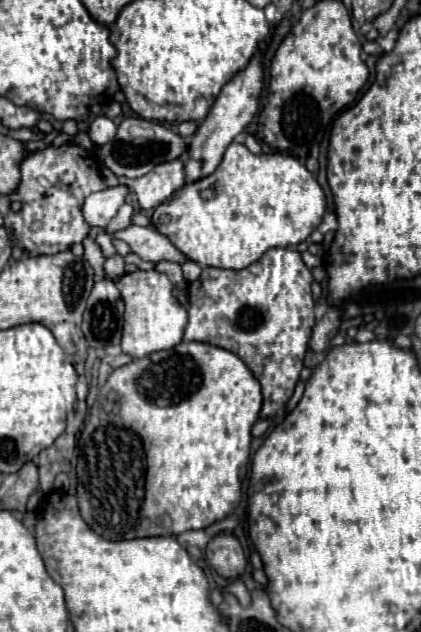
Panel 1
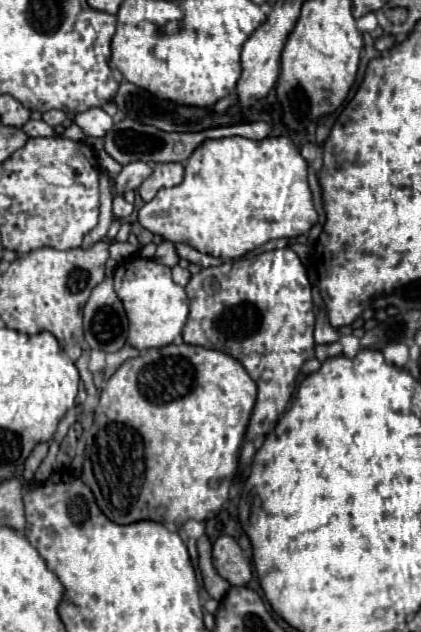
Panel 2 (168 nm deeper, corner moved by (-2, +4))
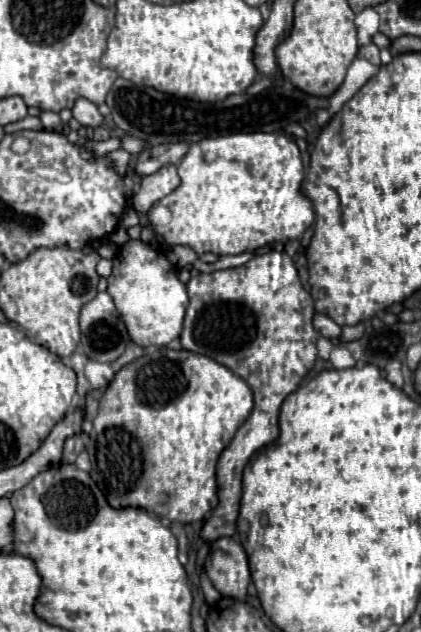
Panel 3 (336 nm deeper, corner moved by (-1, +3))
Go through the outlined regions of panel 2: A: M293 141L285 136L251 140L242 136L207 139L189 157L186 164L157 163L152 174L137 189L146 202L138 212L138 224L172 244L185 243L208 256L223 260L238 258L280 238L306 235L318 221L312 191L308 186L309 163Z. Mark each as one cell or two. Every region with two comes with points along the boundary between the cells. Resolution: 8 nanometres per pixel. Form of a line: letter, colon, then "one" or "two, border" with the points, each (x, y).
A: two, border (185, 164), (183, 166), (183, 178), (180, 182), (174, 186), (161, 188), (146, 202)

